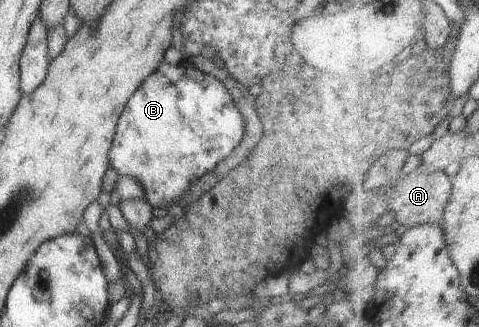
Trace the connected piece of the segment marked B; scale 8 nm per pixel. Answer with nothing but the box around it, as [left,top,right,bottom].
[108,61,244,208]

